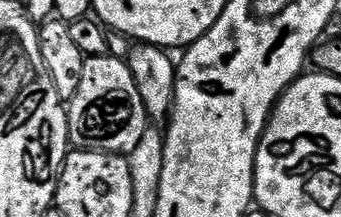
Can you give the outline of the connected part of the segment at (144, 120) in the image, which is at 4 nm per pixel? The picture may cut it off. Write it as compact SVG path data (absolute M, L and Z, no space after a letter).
M86 57L83 64L83 81L79 84L79 92L75 92L72 102L68 103L69 145L79 150L98 150L108 154L128 156L135 148L139 148L139 140L151 128L151 119L143 104L143 96L139 96L139 88L135 88L135 76L131 76L131 68L124 58Z

